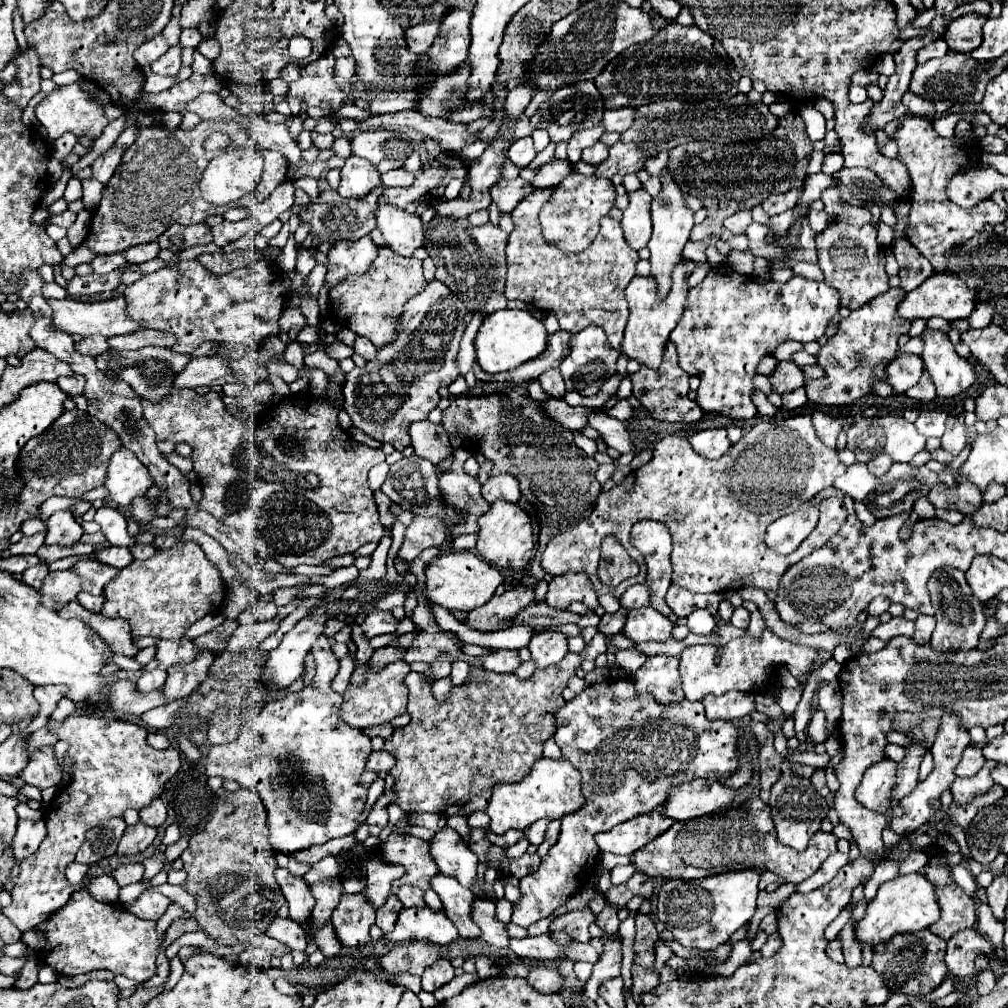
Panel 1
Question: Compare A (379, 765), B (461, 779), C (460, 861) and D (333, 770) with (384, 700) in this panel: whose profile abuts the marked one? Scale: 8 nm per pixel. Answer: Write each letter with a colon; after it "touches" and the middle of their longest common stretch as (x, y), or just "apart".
A: apart
B: touches (408, 690)
C: apart
D: touches (343, 720)

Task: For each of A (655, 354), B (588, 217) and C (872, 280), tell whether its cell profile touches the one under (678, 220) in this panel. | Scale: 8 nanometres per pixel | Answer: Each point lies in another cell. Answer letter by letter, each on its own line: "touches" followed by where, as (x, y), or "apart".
A: touches (670, 283)
B: apart
C: apart

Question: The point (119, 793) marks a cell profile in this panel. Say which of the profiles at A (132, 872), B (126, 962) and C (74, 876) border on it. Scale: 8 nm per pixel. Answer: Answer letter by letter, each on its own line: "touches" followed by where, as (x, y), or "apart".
A: apart
B: touches (59, 909)
C: touches (67, 877)

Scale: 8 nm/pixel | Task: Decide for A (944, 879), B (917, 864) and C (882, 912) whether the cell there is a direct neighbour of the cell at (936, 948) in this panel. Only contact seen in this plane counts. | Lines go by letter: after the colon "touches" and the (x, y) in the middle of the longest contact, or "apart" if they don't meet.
A: touches (936, 935)
B: apart
C: touches (901, 933)

